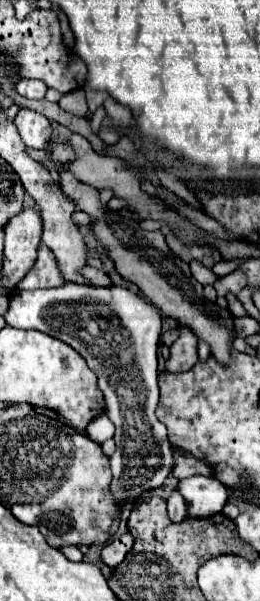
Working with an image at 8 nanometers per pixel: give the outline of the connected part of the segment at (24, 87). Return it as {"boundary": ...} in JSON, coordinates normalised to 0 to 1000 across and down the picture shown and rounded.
{"boundary":[[[88,131],[65,141],[65,155],[81,155],[104,165],[165,165],[181,151],[181,141],[142,131]]]}

